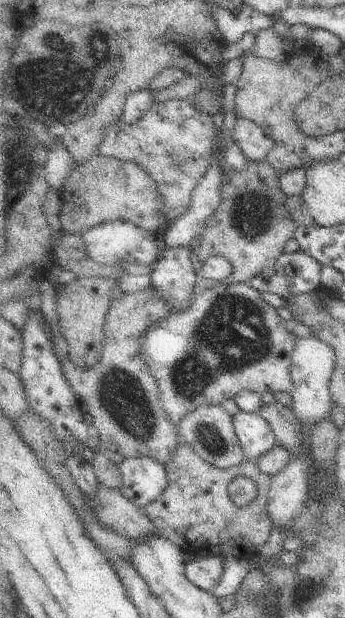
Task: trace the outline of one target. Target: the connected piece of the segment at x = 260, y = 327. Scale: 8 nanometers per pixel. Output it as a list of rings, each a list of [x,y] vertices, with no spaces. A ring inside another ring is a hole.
[[[221,282],[216,288],[202,292],[191,309],[174,312],[170,318],[152,325],[144,334],[142,356],[152,368],[152,374],[158,378],[161,401],[179,432],[188,414],[208,404],[222,404],[228,398],[236,399],[244,390],[260,394],[294,392],[296,383],[292,376],[292,364],[301,338],[288,328],[287,320],[276,309],[264,300],[260,290],[252,283],[228,286]]]

